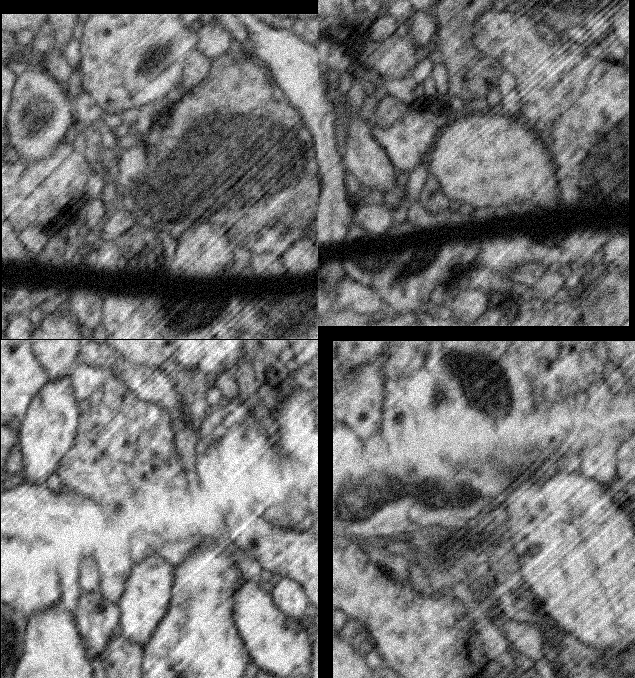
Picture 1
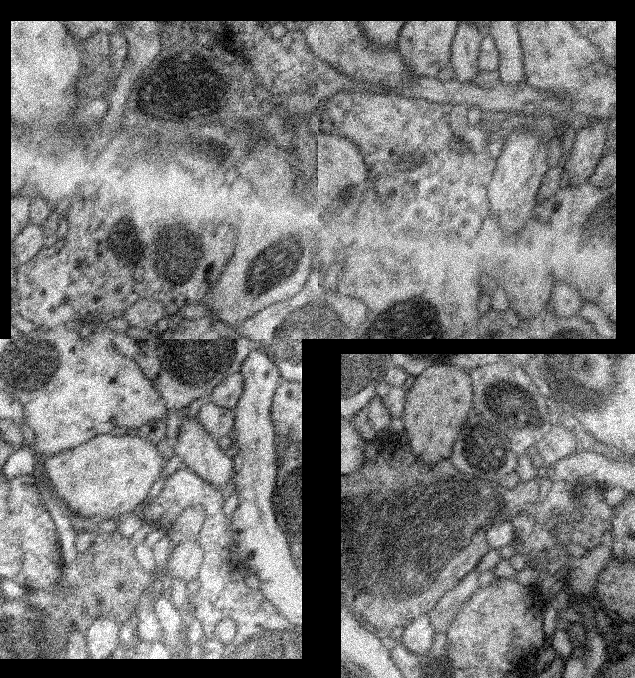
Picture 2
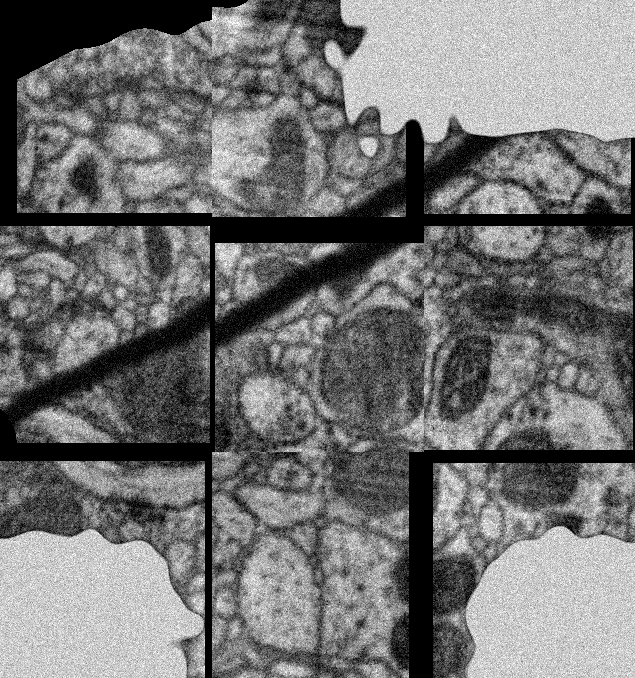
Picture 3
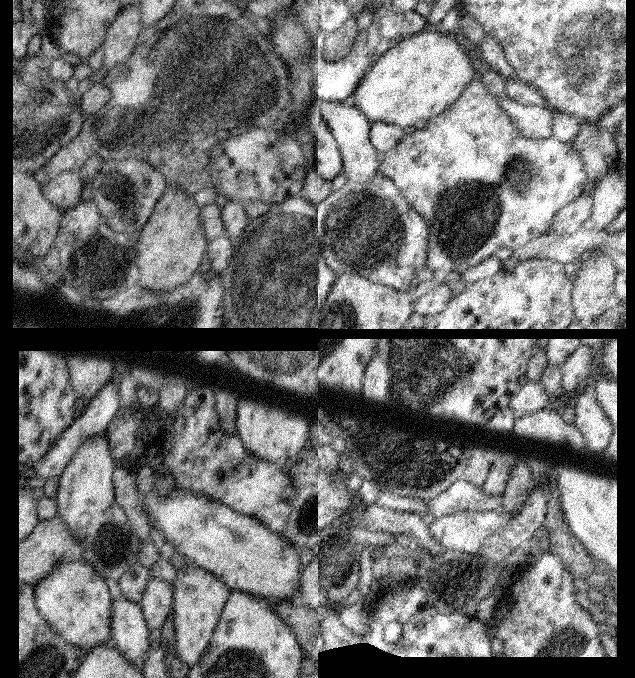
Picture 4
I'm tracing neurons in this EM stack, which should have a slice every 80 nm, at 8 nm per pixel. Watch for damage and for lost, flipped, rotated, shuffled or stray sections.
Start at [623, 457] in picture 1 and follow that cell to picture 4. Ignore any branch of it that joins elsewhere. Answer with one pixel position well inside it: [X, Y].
[591, 419]

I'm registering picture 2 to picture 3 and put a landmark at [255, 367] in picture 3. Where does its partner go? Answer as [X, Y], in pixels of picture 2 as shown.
[383, 452]

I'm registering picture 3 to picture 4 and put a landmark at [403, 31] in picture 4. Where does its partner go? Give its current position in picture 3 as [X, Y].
[229, 599]

